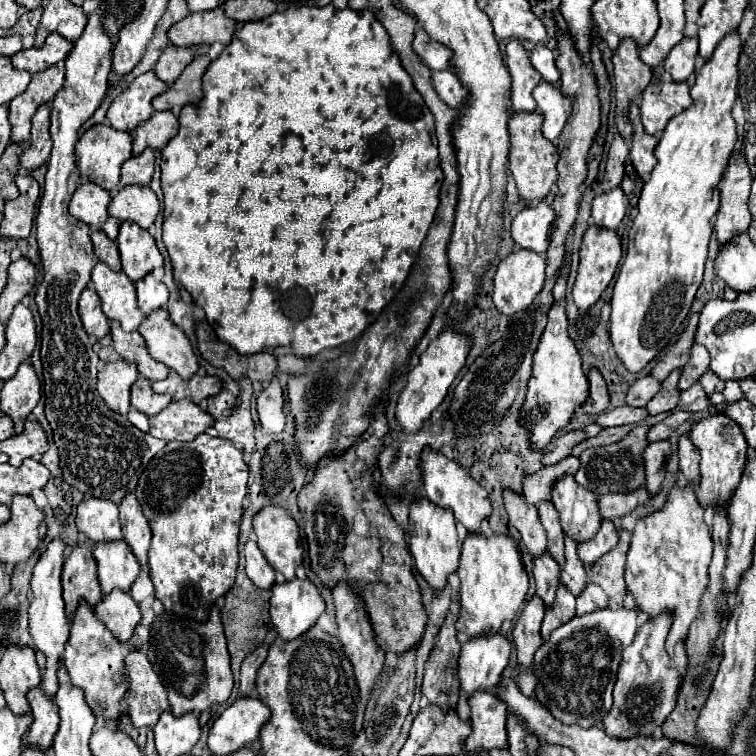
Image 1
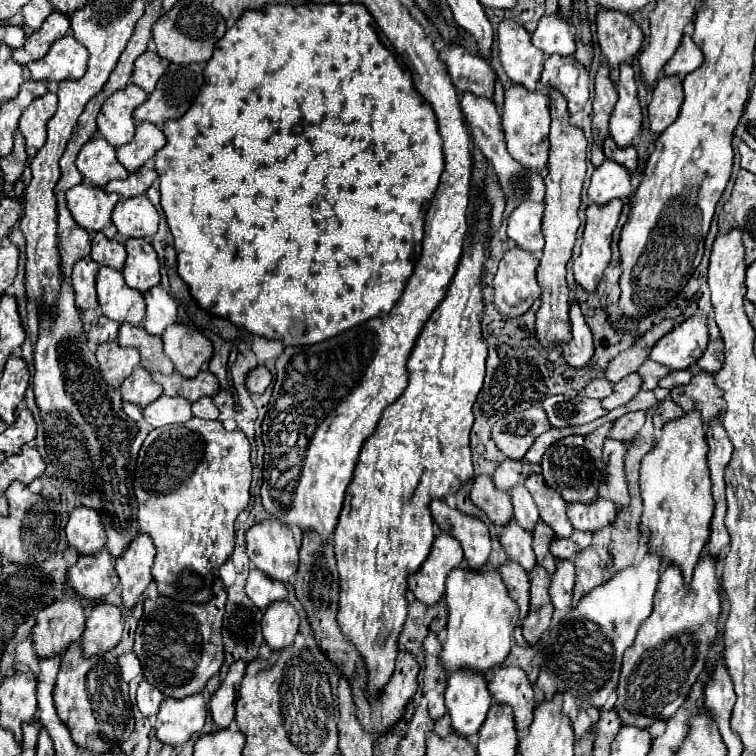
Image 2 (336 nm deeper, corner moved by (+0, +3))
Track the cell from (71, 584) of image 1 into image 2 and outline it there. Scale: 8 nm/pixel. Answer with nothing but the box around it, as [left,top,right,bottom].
[33,595,85,657]

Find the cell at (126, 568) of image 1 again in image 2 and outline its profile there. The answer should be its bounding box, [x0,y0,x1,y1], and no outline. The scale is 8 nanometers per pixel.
[69,549,119,601]

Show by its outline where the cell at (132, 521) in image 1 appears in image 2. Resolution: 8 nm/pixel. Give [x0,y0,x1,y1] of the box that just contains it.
[115,533,155,607]

